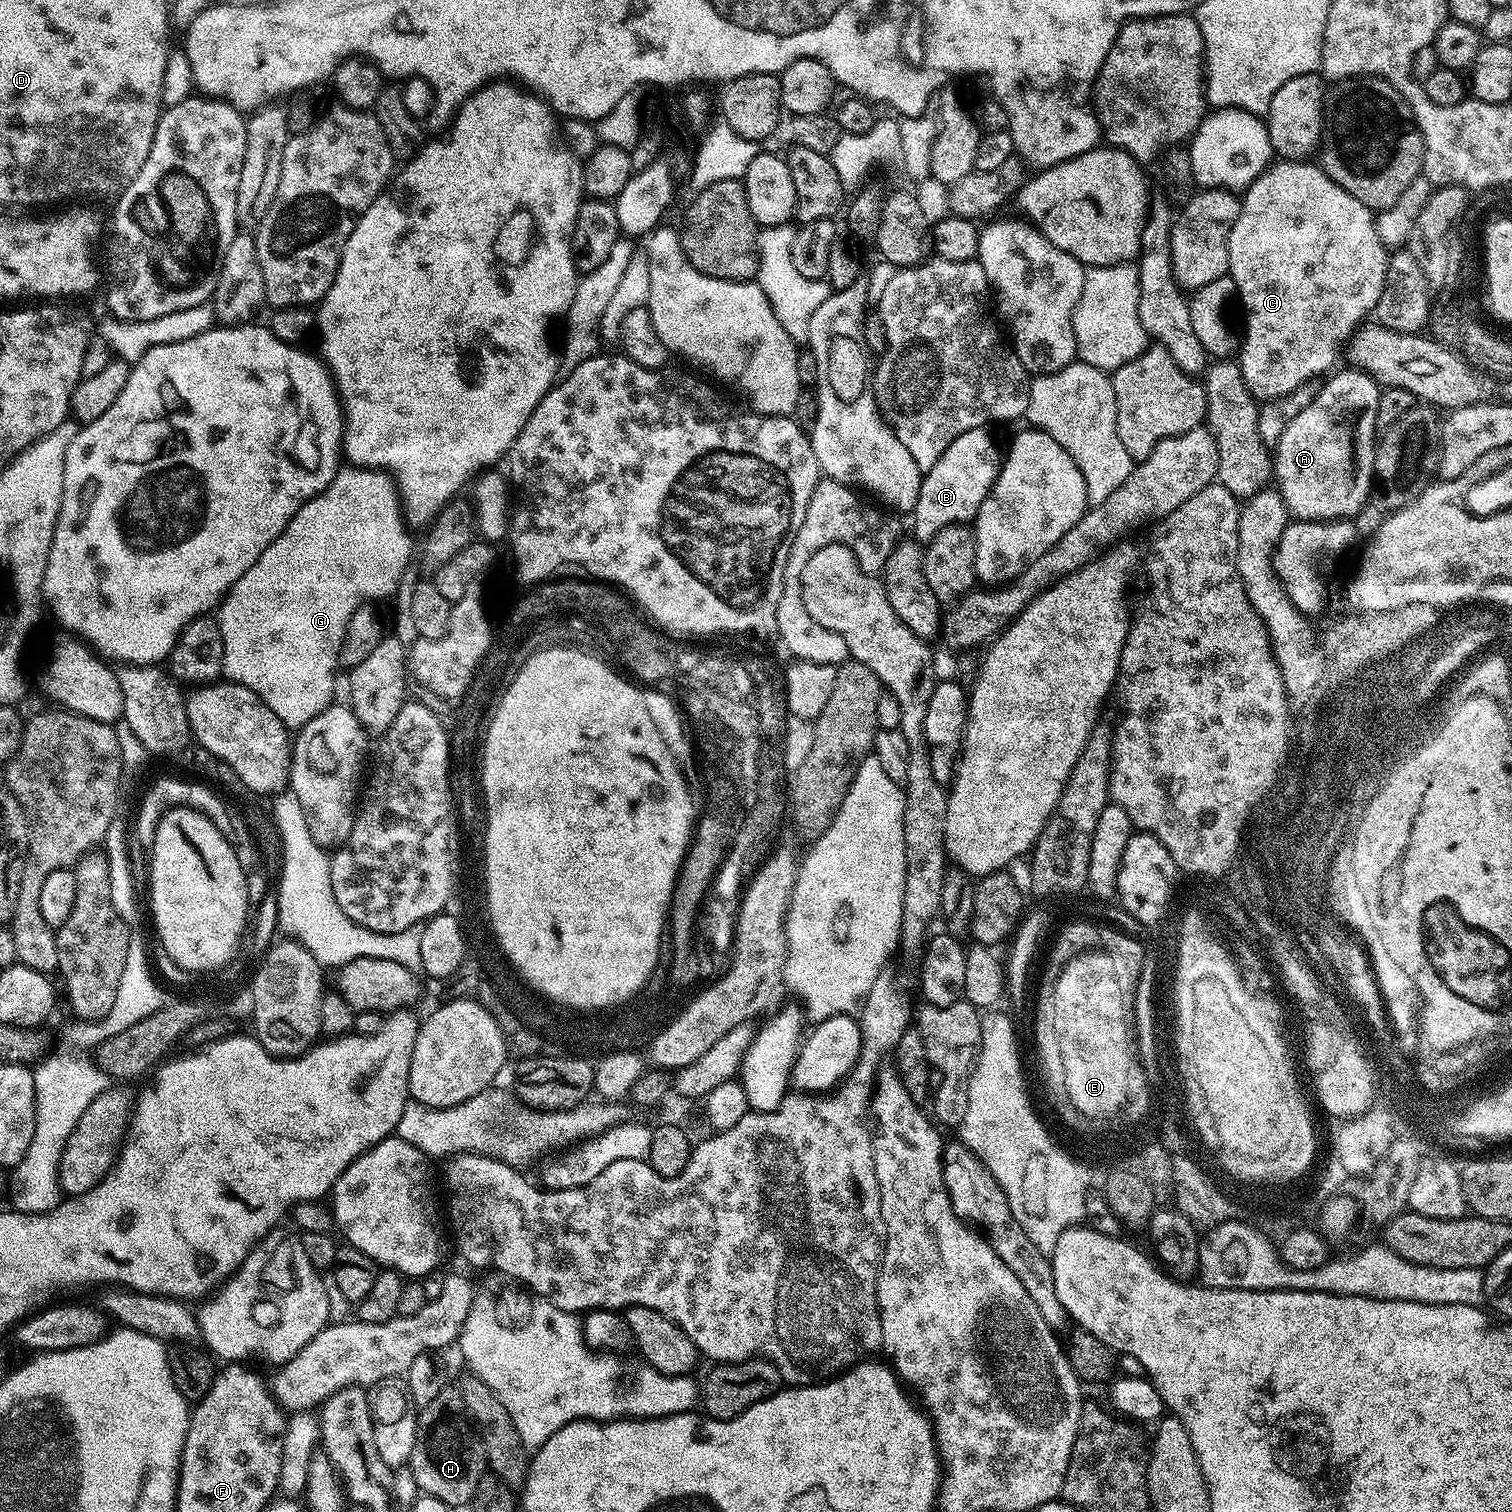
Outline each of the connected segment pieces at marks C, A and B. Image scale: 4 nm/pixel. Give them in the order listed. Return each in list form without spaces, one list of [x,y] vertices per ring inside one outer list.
[[[1281,159],[1279,162],[1269,163],[1264,173],[1243,189],[1238,222],[1234,222],[1234,230],[1230,230],[1228,249],[1230,250],[1228,270],[1236,284],[1238,301],[1240,300],[1241,306],[1244,307],[1244,340],[1242,336],[1242,343],[1238,348],[1238,363],[1245,385],[1260,402],[1290,395],[1299,387],[1315,381],[1315,376],[1323,377],[1337,367],[1337,365],[1335,366],[1336,355],[1339,352],[1341,355],[1342,349],[1351,341],[1353,333],[1375,313],[1376,303],[1382,294],[1388,273],[1389,253],[1376,233],[1373,209],[1358,202],[1358,198],[1354,198],[1354,194],[1346,194],[1346,190],[1342,190],[1342,186],[1338,186],[1338,182],[1334,182],[1324,173],[1319,163],[1304,160]]]
[[[1349,367],[1347,371],[1337,371],[1323,381],[1324,385],[1319,385],[1310,406],[1286,426],[1285,433],[1274,449],[1274,484],[1286,502],[1289,513],[1297,520],[1355,518],[1365,504],[1369,503],[1374,488],[1372,467],[1378,443],[1376,415],[1381,385],[1377,384],[1373,376],[1361,372],[1359,368]]]
[[[988,428],[966,430],[966,434],[958,434],[950,446],[934,462],[929,472],[923,473],[920,482],[918,502],[914,509],[916,516],[915,539],[920,542],[933,540],[942,530],[951,524],[968,524],[975,521],[982,502],[990,494],[994,482],[1000,473],[1002,452],[996,449]]]

